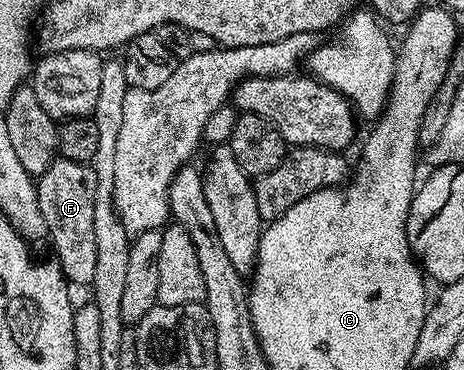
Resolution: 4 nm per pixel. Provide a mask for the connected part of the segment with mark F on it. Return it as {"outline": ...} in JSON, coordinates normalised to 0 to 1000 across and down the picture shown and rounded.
{"outline":[[[127,424],[80,481],[75,514],[80,516],[80,549],[88,559],[88,584],[97,589],[97,614],[101,616],[99,649],[103,654],[110,651],[112,668],[119,670],[114,695],[125,714],[127,730],[136,735],[136,746],[144,751],[155,773],[196,773],[200,765],[200,730],[209,722],[209,646],[200,646],[200,538],[209,538],[209,473],[205,470],[203,457],[196,454],[194,443],[177,446],[164,435],[151,435],[138,424]]]}

